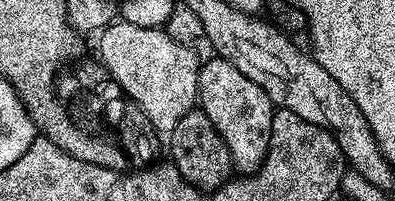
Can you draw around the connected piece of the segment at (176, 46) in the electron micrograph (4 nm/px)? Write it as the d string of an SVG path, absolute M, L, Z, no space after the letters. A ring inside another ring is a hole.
M116 21L104 27L98 39L99 56L97 59L102 70L110 78L115 79L117 85L121 85L123 92L145 113L145 117L149 117L152 128L156 132L170 133L177 125L177 121L181 121L181 117L185 117L185 113L189 113L196 106L199 98L201 59L194 55L196 52L192 48L170 39L166 30Z

